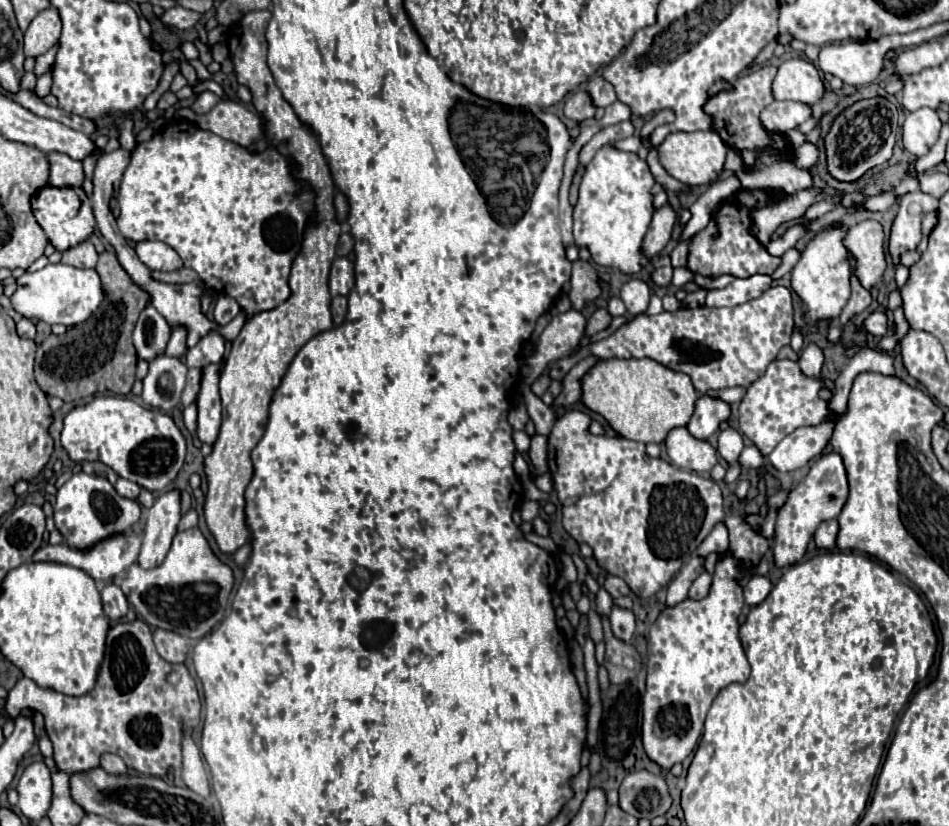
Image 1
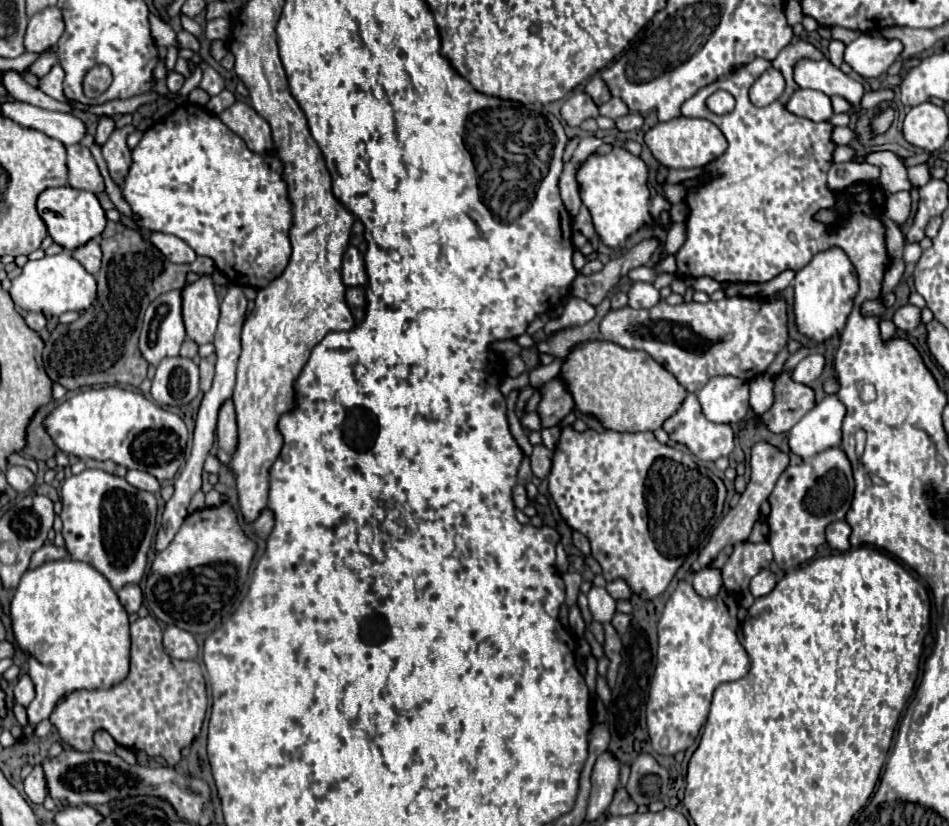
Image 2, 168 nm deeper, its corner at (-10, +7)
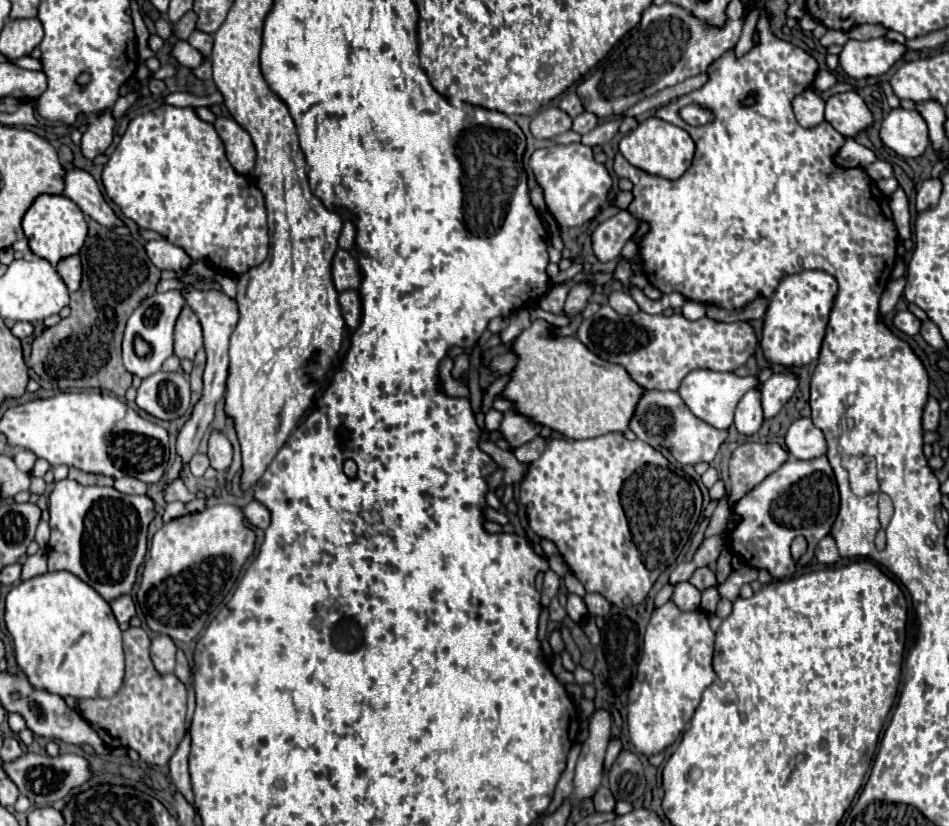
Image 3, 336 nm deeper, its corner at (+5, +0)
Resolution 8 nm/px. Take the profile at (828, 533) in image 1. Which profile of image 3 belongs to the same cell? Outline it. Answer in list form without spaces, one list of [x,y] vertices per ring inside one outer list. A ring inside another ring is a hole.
[[[826,535],[818,543],[818,547],[816,547],[816,559],[820,563],[824,563],[824,565],[834,565],[834,563],[840,561],[840,555],[838,555],[838,549],[836,549],[836,541],[830,535]]]

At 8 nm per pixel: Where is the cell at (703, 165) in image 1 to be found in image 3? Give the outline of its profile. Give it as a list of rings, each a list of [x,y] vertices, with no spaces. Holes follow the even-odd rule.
[[[650,117],[646,121],[642,121],[634,131],[624,135],[620,139],[618,149],[630,165],[634,165],[650,175],[658,175],[664,179],[678,179],[692,163],[694,141],[690,139],[690,135],[684,129],[680,129],[668,121],[662,121],[658,117]]]

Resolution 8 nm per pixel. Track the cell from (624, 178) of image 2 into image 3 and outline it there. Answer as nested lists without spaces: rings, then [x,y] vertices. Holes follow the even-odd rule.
[[[582,143],[570,145],[552,145],[544,149],[536,149],[528,161],[530,171],[536,177],[544,193],[544,201],[554,219],[564,227],[580,227],[582,223],[596,217],[600,205],[606,201],[606,195],[612,187],[610,173],[602,163],[596,163],[592,157],[592,149]]]

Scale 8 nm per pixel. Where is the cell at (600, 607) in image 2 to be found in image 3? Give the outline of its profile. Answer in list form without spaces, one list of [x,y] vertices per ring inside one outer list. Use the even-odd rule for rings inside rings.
[[[574,593],[568,595],[566,611],[568,611],[568,617],[570,617],[572,621],[576,621],[576,623],[582,623],[582,621],[586,619],[586,613],[588,613],[582,597],[578,597],[578,595],[574,595]]]

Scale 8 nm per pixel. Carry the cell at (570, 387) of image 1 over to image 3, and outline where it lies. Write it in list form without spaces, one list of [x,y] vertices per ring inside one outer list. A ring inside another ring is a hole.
[[[506,411],[500,423],[500,433],[502,437],[510,443],[510,449],[514,451],[516,447],[532,441],[538,433],[540,433],[540,425],[530,423],[526,417],[514,413],[514,411]]]

